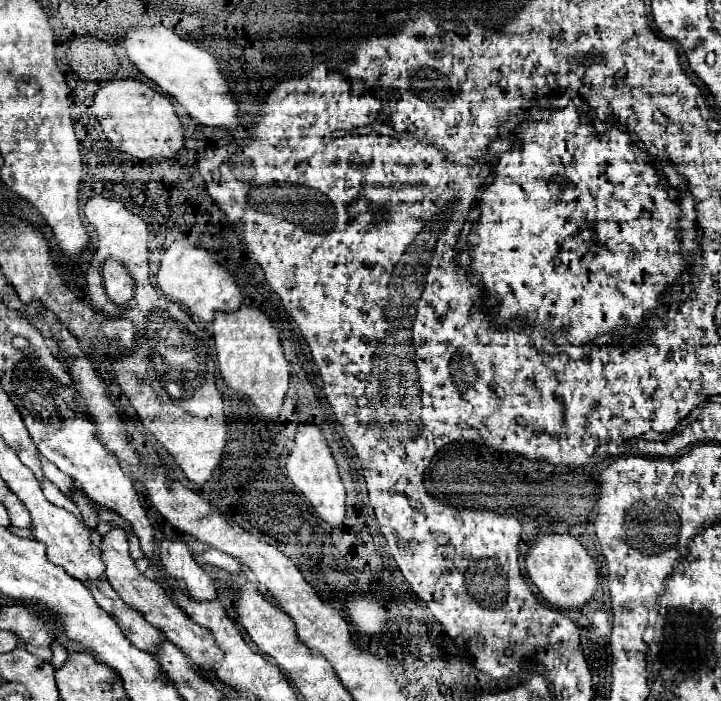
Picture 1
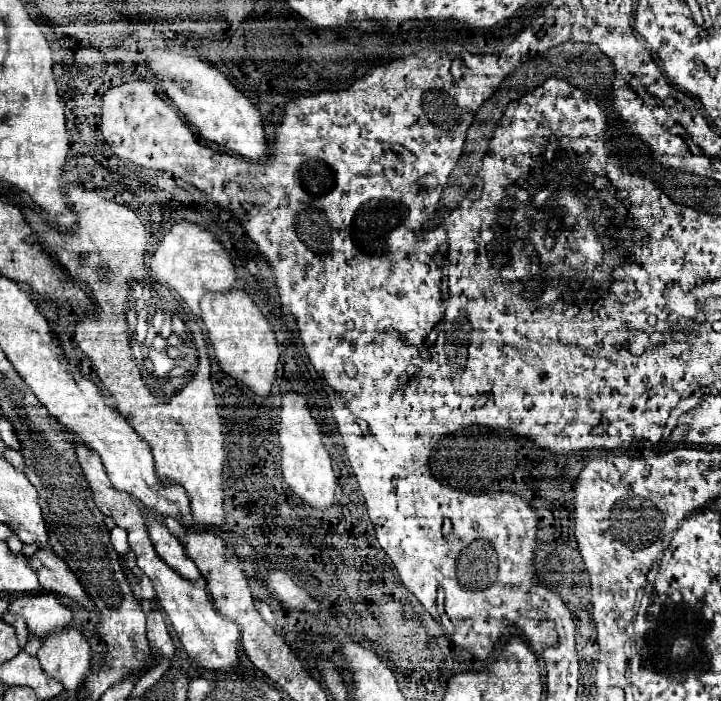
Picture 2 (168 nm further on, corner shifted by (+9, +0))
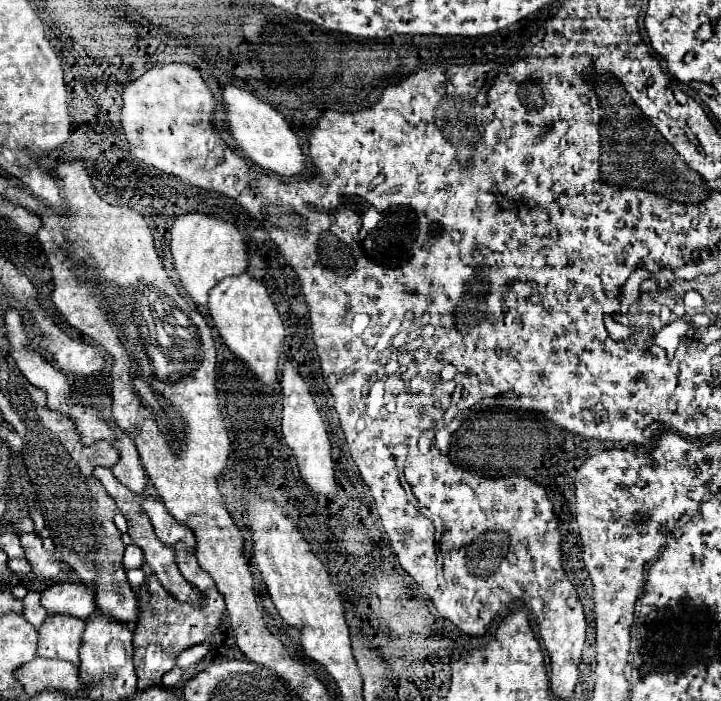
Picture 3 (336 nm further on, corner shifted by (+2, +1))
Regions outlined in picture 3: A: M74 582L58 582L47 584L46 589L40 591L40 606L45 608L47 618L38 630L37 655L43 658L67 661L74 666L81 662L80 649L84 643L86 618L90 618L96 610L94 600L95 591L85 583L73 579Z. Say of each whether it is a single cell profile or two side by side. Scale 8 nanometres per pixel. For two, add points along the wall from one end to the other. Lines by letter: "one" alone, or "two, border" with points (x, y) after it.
A: two, border (47, 615), (63, 614), (85, 620)

